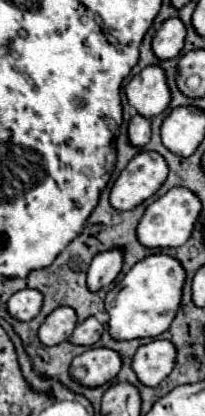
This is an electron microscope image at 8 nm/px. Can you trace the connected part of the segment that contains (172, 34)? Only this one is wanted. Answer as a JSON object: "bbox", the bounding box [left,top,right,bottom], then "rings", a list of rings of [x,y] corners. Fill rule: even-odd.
{"bbox":[152,17,186,61],"rings":[[[172,17],[172,19],[164,21],[164,25],[158,29],[158,33],[152,41],[154,55],[160,61],[178,57],[178,53],[184,47],[184,35],[186,35],[186,29],[184,29],[184,23],[180,19]]]}

